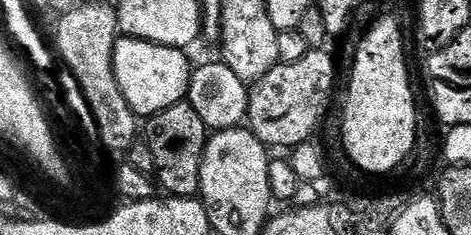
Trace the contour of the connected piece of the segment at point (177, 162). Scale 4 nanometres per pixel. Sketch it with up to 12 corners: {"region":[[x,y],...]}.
{"region":[[187,102],[147,117],[154,180],[199,193],[210,130]]}

